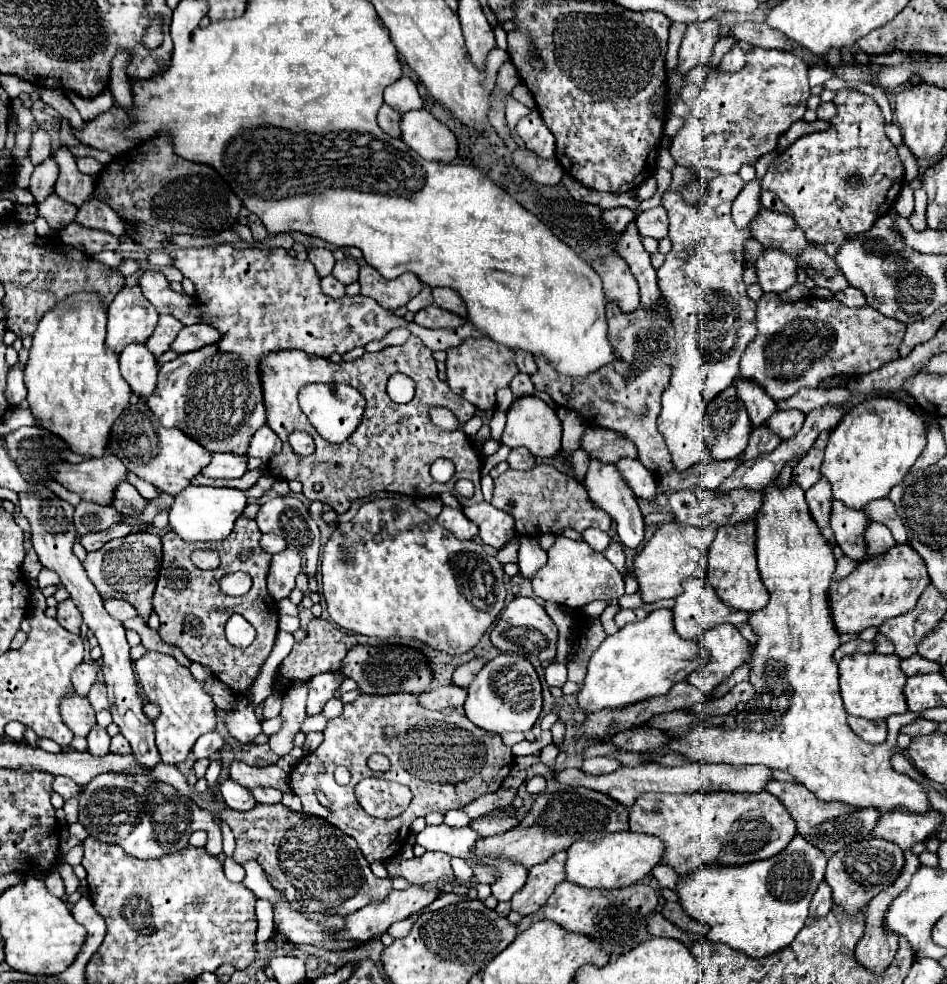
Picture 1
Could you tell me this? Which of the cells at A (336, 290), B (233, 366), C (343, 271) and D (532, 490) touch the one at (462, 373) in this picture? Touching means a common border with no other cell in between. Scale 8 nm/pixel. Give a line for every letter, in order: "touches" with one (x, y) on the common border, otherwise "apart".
A: apart
B: touches (464, 339)
C: apart
D: apart

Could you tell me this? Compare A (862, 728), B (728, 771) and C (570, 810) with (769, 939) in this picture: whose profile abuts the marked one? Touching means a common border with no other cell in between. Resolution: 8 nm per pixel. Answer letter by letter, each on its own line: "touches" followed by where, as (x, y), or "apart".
A: apart
B: apart
C: apart

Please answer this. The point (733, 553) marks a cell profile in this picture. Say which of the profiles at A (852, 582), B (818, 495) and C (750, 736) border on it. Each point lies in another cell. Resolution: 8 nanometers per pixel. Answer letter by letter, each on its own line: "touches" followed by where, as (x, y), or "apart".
A: apart
B: apart
C: touches (759, 571)

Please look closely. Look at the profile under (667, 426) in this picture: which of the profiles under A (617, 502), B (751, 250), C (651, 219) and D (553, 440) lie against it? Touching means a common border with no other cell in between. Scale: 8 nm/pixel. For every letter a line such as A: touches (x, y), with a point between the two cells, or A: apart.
A: apart
B: touches (743, 251)
C: touches (667, 217)
D: apart

